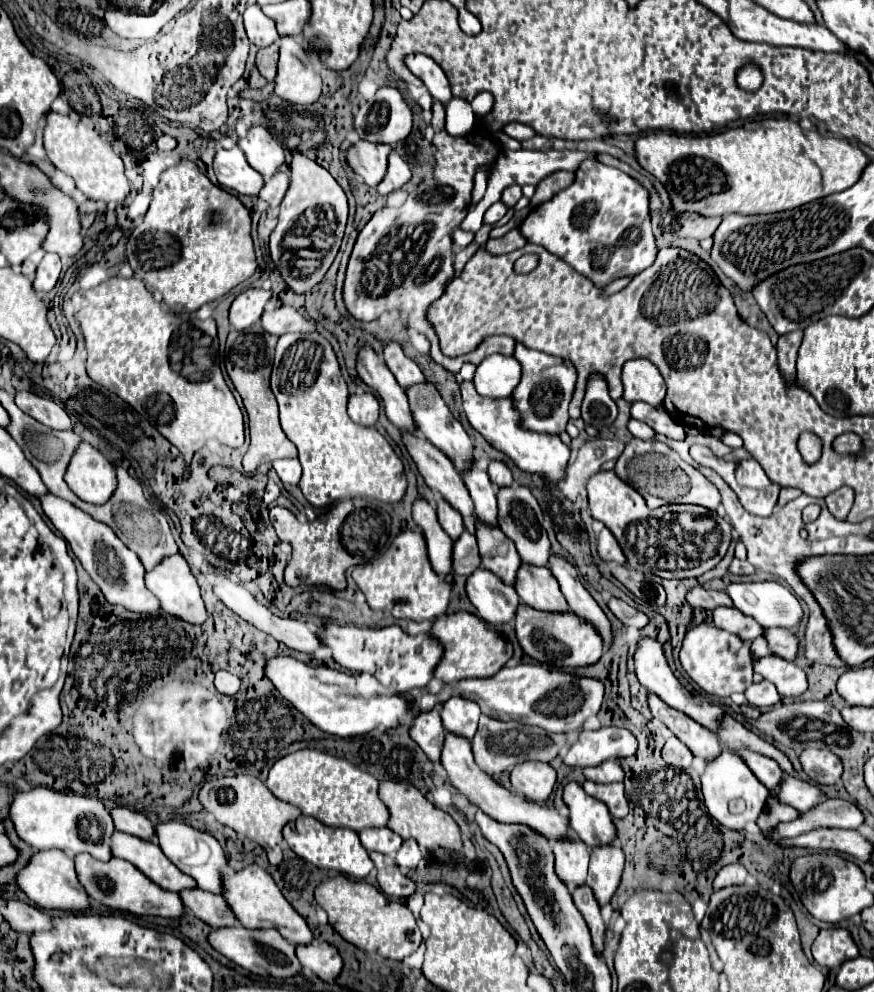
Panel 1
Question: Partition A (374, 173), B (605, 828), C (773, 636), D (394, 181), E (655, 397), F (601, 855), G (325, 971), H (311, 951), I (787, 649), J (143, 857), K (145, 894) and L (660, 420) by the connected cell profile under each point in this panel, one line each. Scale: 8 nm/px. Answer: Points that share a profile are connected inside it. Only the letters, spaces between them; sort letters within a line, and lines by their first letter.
A
B
C I
D
E
F
G H
J
K
L

